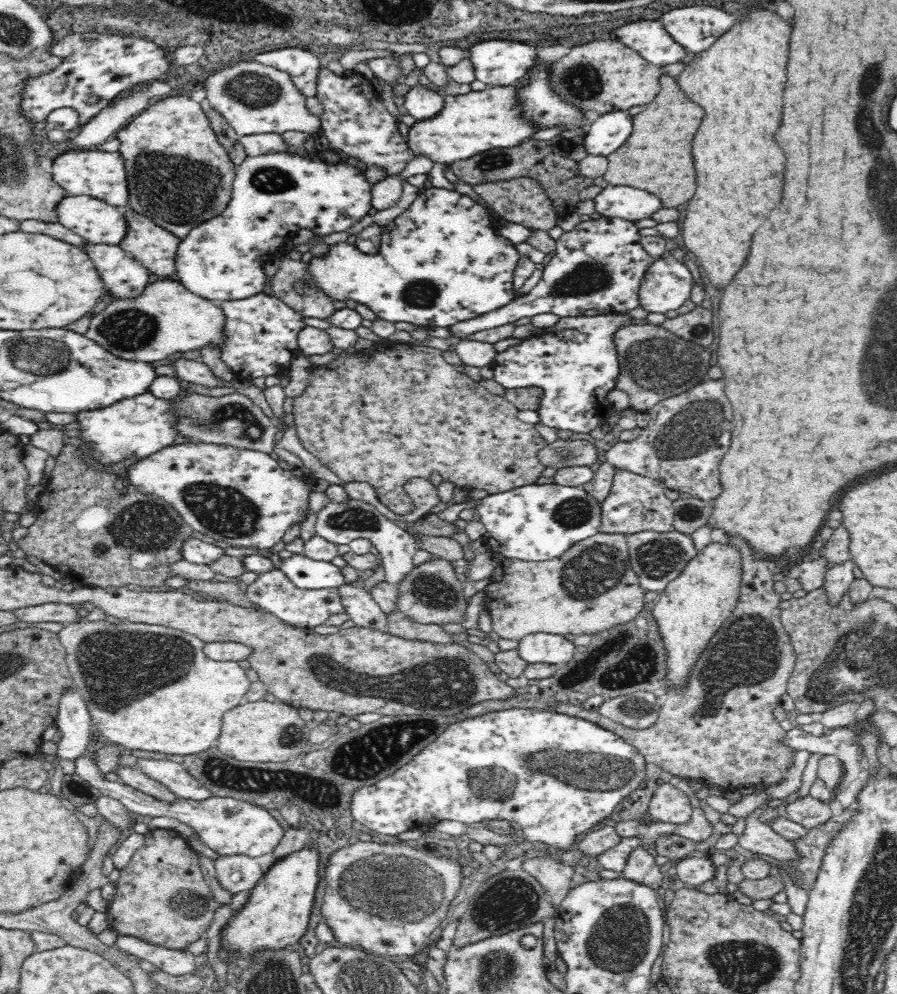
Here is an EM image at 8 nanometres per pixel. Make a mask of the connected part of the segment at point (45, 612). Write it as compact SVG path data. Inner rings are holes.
M50 602L50 604L40 604L31 607L20 607L19 610L14 610L16 619L25 623L76 623L81 619L78 615L78 610L70 604L62 604L61 602Z

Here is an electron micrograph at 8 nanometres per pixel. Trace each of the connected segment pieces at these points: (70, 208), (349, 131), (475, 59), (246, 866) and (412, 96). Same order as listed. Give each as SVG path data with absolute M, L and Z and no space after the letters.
M66 196L57 212L61 225L88 243L118 245L127 233L124 208L110 206L98 198Z
M320 67L315 97L324 106L319 119L330 150L343 152L350 158L360 160L367 167L382 168L386 171L386 177L400 175L415 158L409 150L407 140L400 135L396 119L382 105L380 94L368 78L351 71L342 76Z
M488 40L469 47L475 79L489 86L514 85L537 63L534 46L523 42Z
M246 855L220 856L214 865L216 878L232 895L254 890L265 873L254 858Z
M419 83L412 86L404 98L407 114L411 114L417 121L427 121L435 117L445 103L445 97L442 97L440 93Z

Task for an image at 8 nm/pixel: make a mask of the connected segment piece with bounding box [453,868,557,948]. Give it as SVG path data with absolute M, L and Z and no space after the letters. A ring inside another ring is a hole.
M504 868L502 872L478 884L470 898L471 902L464 914L457 917L453 948L460 948L479 940L530 926L532 923L542 922L546 917L554 917L557 912L544 887L523 869L514 872Z

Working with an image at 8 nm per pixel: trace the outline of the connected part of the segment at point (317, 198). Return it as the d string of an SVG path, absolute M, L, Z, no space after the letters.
M313 142L306 144L311 158L288 153L269 153L247 157L236 167L232 199L228 207L216 218L212 218L189 229L181 239L176 253L176 280L190 292L202 298L219 302L240 300L262 293L270 279L264 274L264 264L285 257L282 254L285 242L301 228L312 230L315 235L349 231L352 225L368 215L372 208L371 189L365 172L344 162L327 164L318 159L319 152Z

